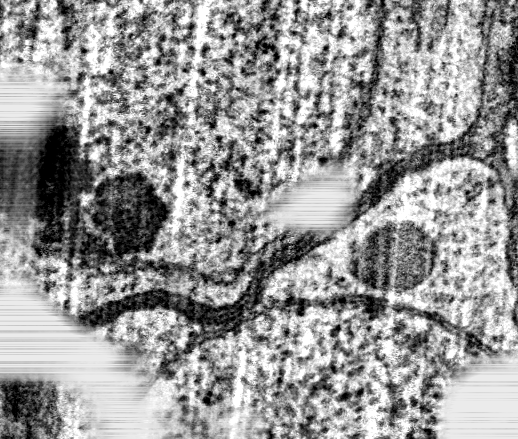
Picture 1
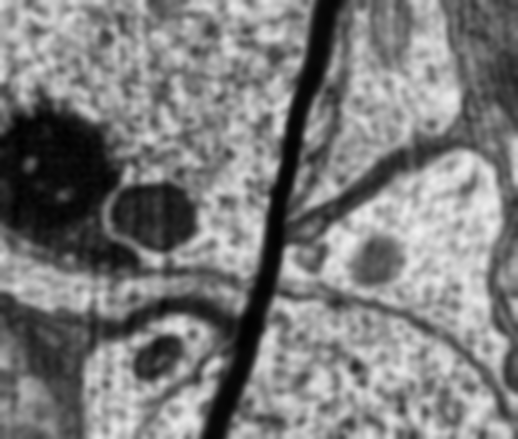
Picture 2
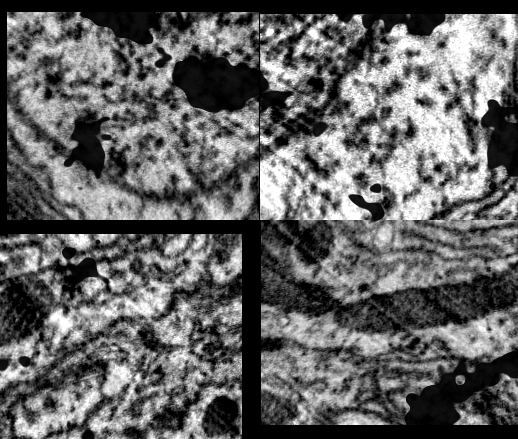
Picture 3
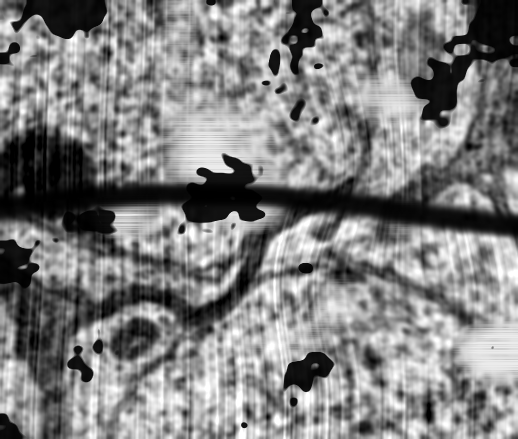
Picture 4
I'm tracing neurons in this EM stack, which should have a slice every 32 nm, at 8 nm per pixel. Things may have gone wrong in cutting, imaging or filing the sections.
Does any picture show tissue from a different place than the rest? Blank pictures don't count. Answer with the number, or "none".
3

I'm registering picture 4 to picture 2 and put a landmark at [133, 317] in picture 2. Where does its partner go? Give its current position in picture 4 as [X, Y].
[111, 297]

